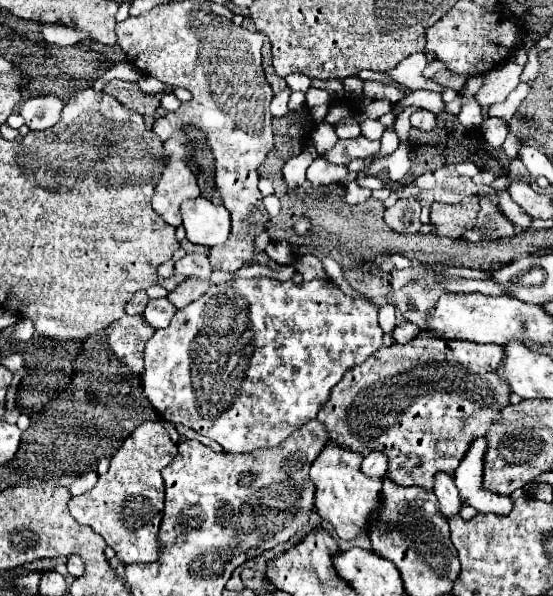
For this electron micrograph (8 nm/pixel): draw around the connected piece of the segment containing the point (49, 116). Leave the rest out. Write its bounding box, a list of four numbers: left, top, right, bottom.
[20,96,62,130]

